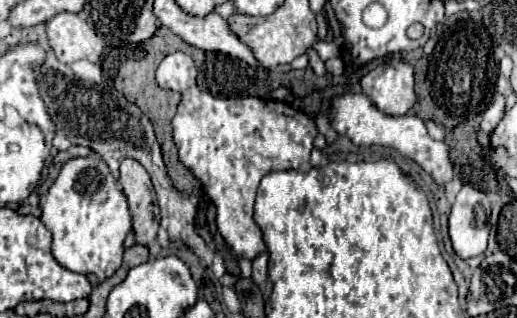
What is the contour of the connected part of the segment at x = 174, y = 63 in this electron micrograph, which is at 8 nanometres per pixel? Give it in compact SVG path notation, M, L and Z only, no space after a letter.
M180 51L170 53L156 71L156 81L162 89L182 93L182 101L172 119L174 143L178 147L180 161L202 183L204 191L208 193L208 197L214 201L214 205L218 209L218 215L216 215L218 233L224 237L226 245L234 251L234 255L238 259L252 261L252 259L256 259L256 255L260 255L260 251L266 251L260 227L252 219L254 199L256 199L256 189L260 185L260 179L270 171L282 171L282 169L308 171L312 141L318 135L318 129L316 129L316 123L312 117L296 111L290 105L280 103L280 101L262 101L258 97L225 98L200 91L194 73L196 73L196 65L194 65L192 57L186 53L180 53Z

